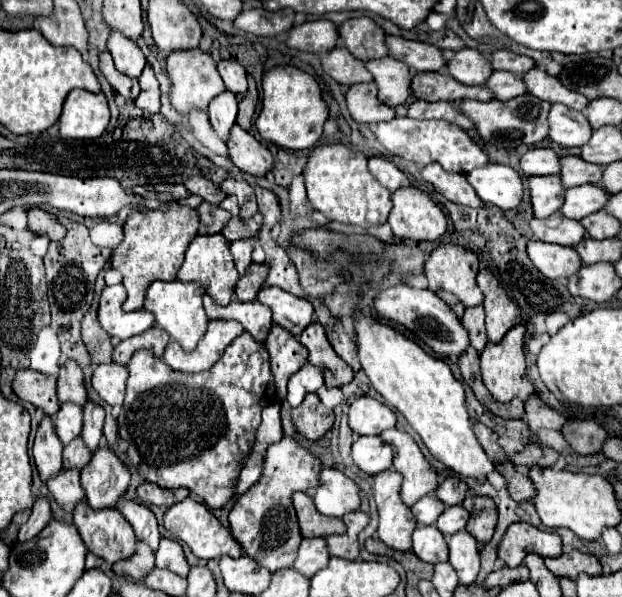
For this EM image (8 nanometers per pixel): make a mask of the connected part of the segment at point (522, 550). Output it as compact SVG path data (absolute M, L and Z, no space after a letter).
M522 521L510 525L498 547L498 557L508 567L518 567L530 551L538 553L542 557L560 557L562 539L558 533L540 531Z

